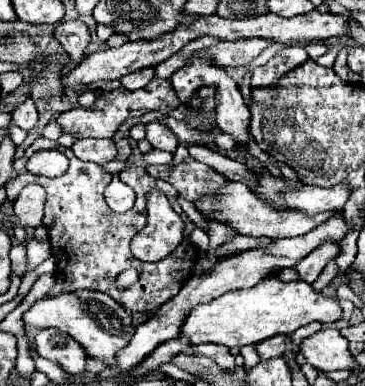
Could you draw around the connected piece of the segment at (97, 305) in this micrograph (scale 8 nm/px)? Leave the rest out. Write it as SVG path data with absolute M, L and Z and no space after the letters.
M75 290L63 296L45 296L39 302L35 302L29 312L23 314L23 322L33 328L55 326L63 330L65 334L69 334L73 340L77 340L83 346L87 356L97 358L107 366L115 364L117 352L129 344L135 332L131 314L121 304L117 304L111 296L95 292L95 290Z

